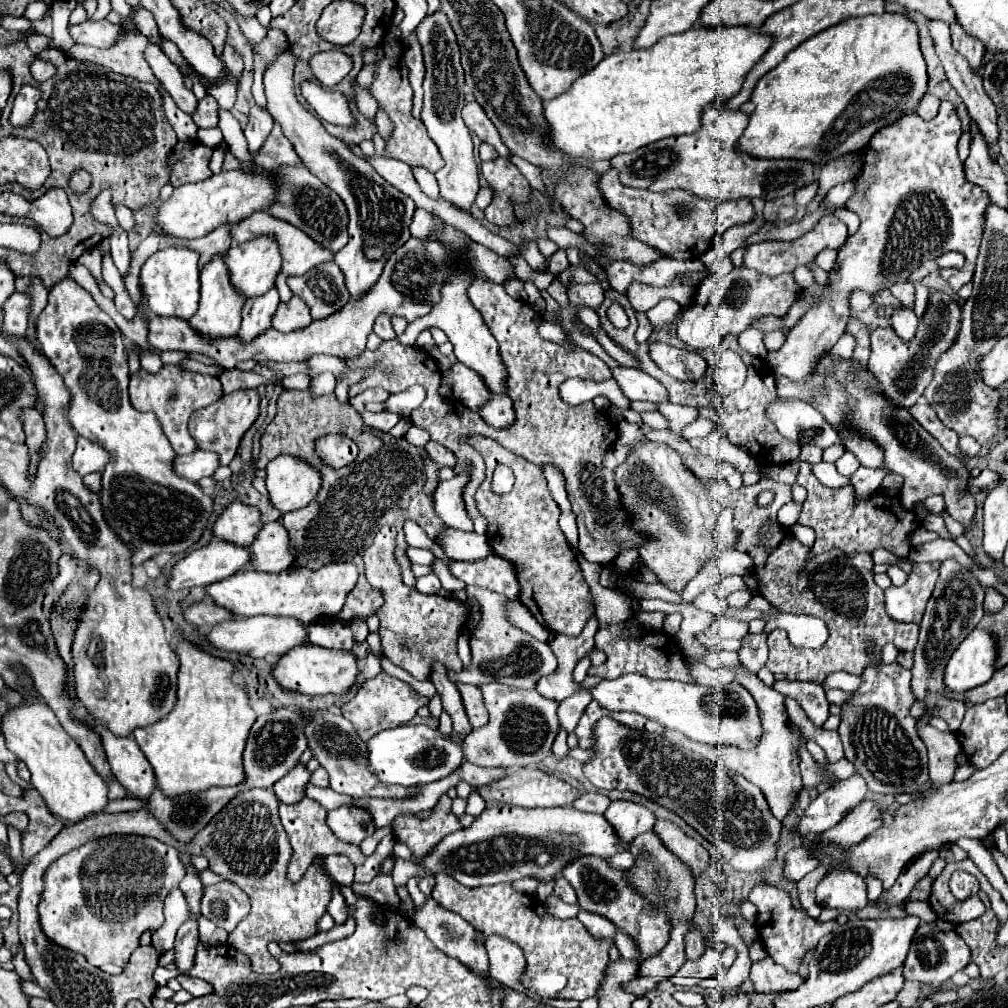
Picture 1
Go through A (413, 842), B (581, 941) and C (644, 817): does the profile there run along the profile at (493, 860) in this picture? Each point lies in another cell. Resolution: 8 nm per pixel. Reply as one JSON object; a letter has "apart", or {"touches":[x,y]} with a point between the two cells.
{"A":{"touches":[438,843]},"B":{"touches":[470,886]},"C":{"touches":[613,831]}}

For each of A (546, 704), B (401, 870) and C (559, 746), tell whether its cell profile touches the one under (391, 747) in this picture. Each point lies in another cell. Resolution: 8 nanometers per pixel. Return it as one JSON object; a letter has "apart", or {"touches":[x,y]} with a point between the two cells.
{"A":{"touches":[462,750]},"B":"apart","C":"apart"}

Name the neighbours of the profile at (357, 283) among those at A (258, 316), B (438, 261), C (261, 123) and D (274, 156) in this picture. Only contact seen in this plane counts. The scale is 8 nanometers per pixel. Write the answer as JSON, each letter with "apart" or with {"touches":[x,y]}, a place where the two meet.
{"A":"apart","B":{"touches":[382,269]},"C":{"touches":[270,114]},"D":{"touches":[289,141]}}

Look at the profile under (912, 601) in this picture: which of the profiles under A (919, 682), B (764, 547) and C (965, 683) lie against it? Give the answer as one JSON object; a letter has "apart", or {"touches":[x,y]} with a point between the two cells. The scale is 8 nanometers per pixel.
{"A":{"touches":[931,593]},"B":{"touches":[892,617]},"C":"apart"}

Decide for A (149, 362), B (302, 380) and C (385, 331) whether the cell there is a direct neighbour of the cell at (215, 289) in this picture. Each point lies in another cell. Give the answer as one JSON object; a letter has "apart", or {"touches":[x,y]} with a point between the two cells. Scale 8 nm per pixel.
{"A":"apart","B":"apart","C":"apart"}

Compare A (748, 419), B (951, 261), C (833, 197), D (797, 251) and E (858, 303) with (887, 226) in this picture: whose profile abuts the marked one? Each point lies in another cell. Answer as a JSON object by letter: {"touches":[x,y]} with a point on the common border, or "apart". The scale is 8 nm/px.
{"A":{"touches":[770,368]},"B":{"touches":[955,251]},"C":{"touches":[854,191]},"D":{"touches":[844,243]},"E":{"touches":[850,296]}}

